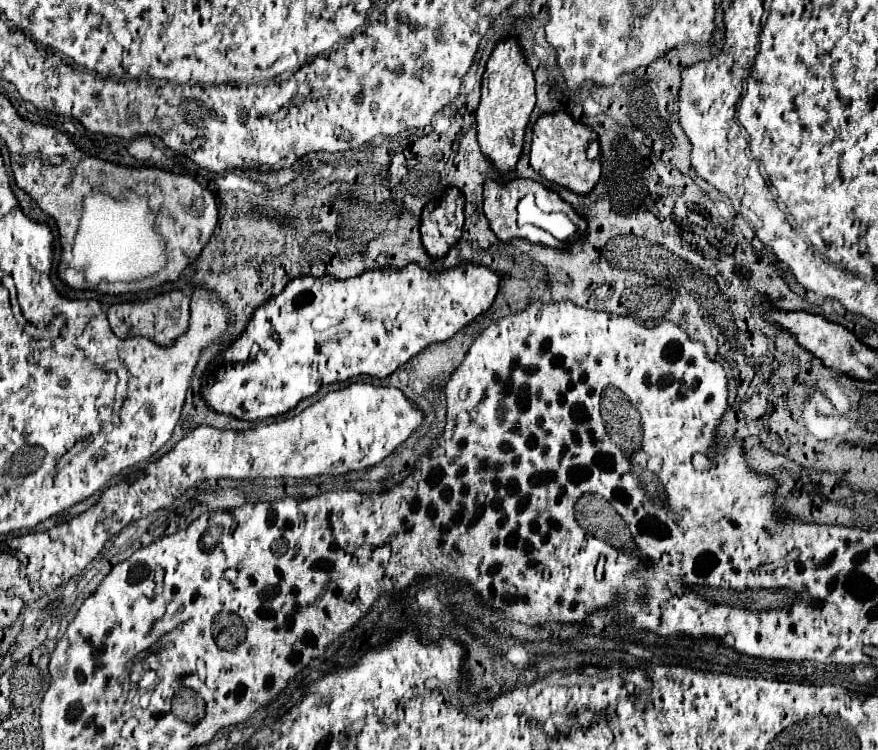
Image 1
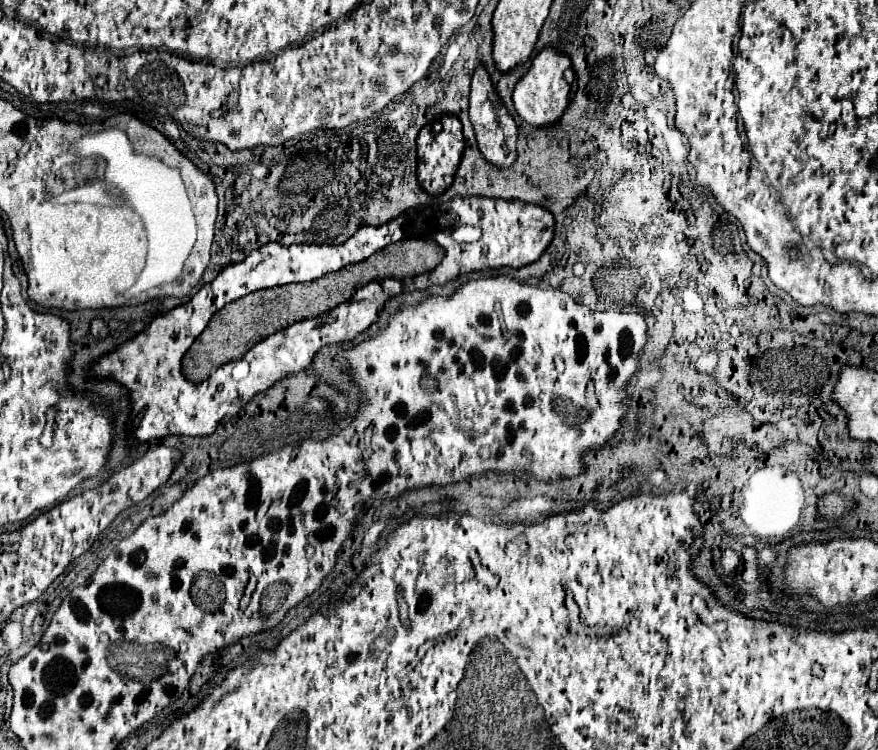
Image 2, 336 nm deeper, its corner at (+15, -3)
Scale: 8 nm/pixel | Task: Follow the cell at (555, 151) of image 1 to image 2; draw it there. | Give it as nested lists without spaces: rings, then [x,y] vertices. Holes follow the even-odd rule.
[[[553,46],[543,48],[531,62],[531,68],[519,78],[513,90],[513,102],[519,116],[533,126],[547,126],[559,122],[565,108],[571,104],[577,90],[575,70],[571,66],[571,58],[565,52],[559,52]]]

